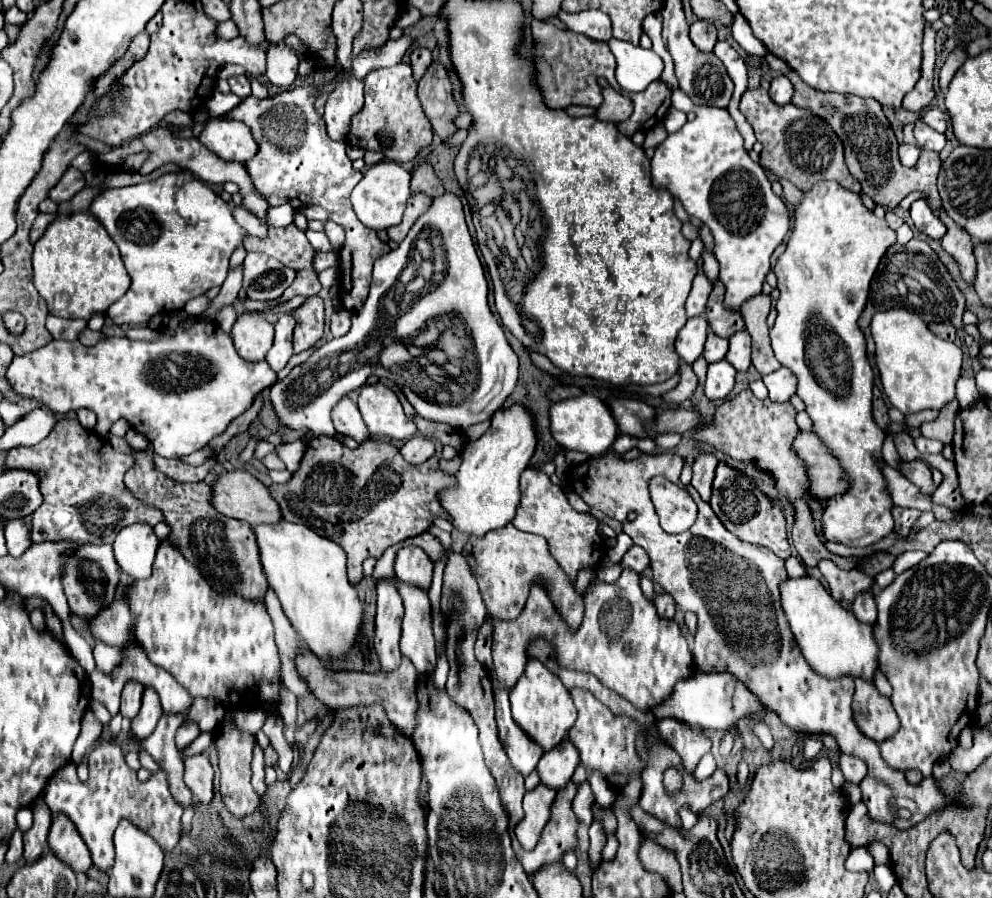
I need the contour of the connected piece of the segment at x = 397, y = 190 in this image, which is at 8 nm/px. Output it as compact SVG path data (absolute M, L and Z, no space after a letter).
M386 160L366 170L364 178L352 190L352 204L356 216L364 226L372 230L386 230L390 226L400 224L408 196L410 196L410 172L400 164Z

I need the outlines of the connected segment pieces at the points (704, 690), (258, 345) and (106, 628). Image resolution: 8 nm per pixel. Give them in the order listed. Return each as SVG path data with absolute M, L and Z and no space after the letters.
M696 672L688 680L680 680L674 686L672 696L651 711L654 712L656 719L678 718L686 724L700 726L702 730L722 730L722 732L726 732L740 718L756 712L758 706L760 706L758 698L752 696L740 680L734 680L734 676Z
M244 312L232 326L236 352L244 360L264 360L274 338L274 326L260 312Z
M124 598L114 600L114 604L88 626L96 640L116 648L126 648L134 640L134 616Z

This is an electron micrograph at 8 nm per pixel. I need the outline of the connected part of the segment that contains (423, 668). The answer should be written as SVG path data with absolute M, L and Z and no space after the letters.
M396 580L396 588L404 604L400 650L410 658L418 674L432 674L436 668L436 648L428 594L402 580Z

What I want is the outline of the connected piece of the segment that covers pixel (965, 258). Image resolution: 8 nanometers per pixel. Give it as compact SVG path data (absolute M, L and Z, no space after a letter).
M940 210L940 220L946 224L948 232L942 238L942 248L952 254L952 258L958 262L960 266L960 274L962 278L972 284L974 280L974 268L976 268L976 260L974 260L974 242L970 238L970 234L964 228L958 228L958 224L954 224L954 220L950 220L946 216L944 210Z

